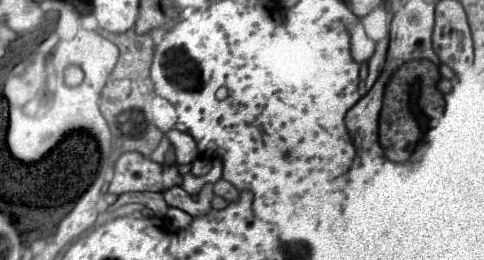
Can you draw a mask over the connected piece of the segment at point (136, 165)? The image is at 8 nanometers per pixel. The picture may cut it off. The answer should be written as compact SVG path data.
M125 152L115 164L115 176L109 184L111 194L153 190L165 192L171 186L179 186L183 180L177 172L177 166L163 166L147 160L137 152Z

